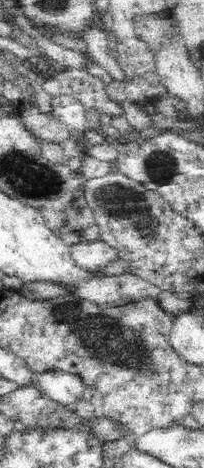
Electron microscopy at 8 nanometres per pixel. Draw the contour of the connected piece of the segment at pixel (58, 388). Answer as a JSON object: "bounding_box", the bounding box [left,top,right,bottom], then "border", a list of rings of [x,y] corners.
{"bounding_box":[37,370,88,405],"border":[[[51,370],[38,373],[37,378],[44,396],[60,405],[76,405],[87,395],[88,387],[74,373]]]}

